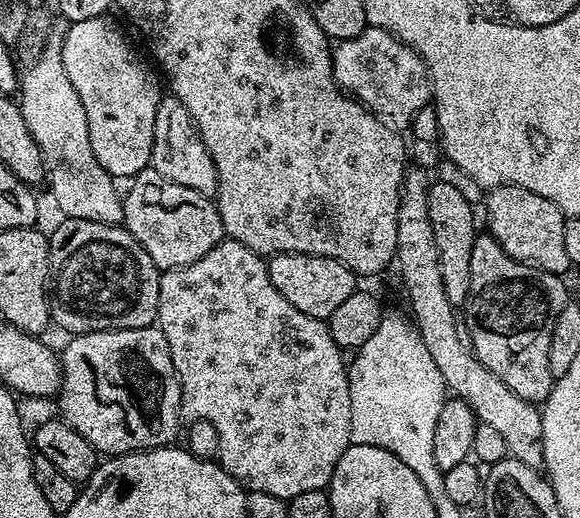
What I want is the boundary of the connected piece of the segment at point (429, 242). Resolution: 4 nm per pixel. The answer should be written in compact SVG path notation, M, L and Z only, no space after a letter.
M408 167L403 177L403 189L399 195L397 210L397 250L394 263L399 264L399 276L407 291L407 304L411 307L410 319L419 331L429 358L441 370L441 378L447 384L452 397L464 400L473 410L476 421L501 433L501 439L510 459L525 462L530 468L543 468L543 413L525 398L517 398L505 382L497 378L475 357L471 349L461 346L457 335L457 308L445 295L441 282L441 262L437 250L437 238L433 238L433 222L429 222L429 179L421 169Z

